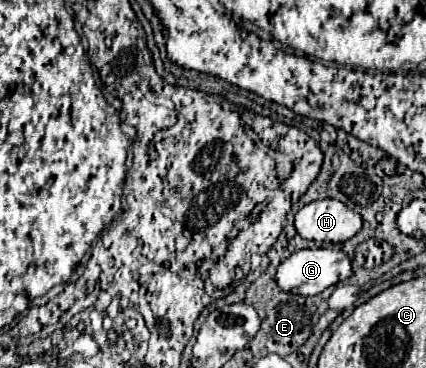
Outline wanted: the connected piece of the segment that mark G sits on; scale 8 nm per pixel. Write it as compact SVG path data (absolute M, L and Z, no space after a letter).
M301 249L295 251L289 259L285 259L279 269L277 269L277 283L283 291L295 293L295 295L317 295L321 291L325 291L327 287L335 285L337 281L345 281L353 275L351 269L351 261L343 251L335 251L335 249Z

